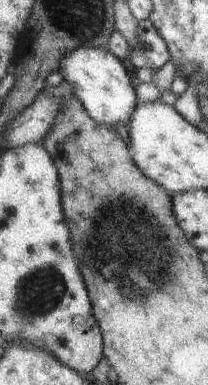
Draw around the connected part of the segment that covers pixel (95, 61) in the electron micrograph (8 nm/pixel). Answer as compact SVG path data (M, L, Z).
M105 47L75 48L60 59L55 72L68 81L73 95L99 125L105 124L113 128L115 123L127 125L131 113L139 103L135 88L131 84L131 77L122 60Z

